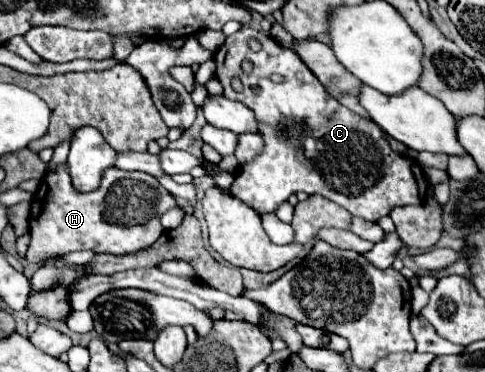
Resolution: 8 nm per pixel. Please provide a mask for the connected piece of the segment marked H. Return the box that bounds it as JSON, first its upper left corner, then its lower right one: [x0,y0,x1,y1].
[27,164,177,264]

